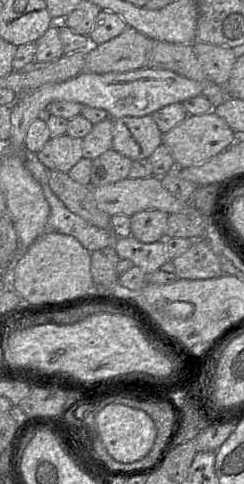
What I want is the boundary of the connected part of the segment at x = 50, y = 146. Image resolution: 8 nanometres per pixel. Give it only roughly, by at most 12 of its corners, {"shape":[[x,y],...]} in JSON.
{"shape":[[50,138],[36,155],[50,171],[68,173],[83,158],[82,139]]}

